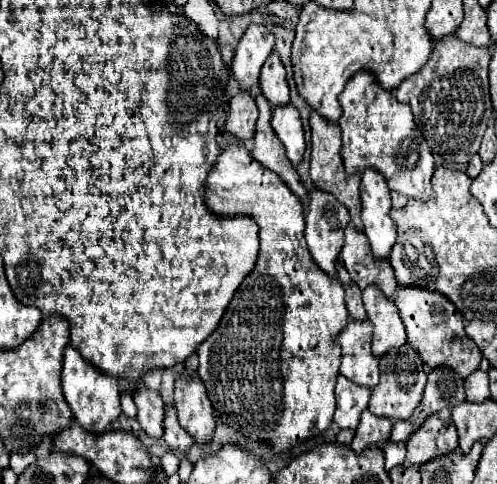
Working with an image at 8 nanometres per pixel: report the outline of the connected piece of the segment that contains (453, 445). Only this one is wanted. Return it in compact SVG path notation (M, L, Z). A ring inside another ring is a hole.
M443 409L425 419L425 423L407 439L405 465L423 465L431 457L457 449L457 431L451 421L451 411Z

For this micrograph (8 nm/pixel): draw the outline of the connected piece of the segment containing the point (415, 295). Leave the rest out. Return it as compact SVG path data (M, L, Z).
M399 285L395 305L401 313L401 319L407 329L407 343L415 347L415 351L421 355L423 363L433 367L447 365L461 373L461 377L467 377L473 369L481 363L479 347L467 337L463 315L455 309L455 305L443 297L437 291L415 287L415 285Z

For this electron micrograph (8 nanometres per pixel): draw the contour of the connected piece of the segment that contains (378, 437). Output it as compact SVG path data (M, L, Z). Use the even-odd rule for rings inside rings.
M369 409L361 413L361 421L355 429L355 437L351 441L351 449L355 453L361 453L367 445L383 445L383 441L389 439L393 421L387 417L375 417Z

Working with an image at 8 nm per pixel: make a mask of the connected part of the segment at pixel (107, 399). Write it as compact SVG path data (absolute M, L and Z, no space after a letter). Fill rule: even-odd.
M67 345L63 351L63 371L61 371L61 389L65 395L65 401L69 403L73 417L85 427L91 429L91 433L103 433L109 429L111 421L115 421L121 413L119 405L119 385L117 379L95 369L89 361L83 359L79 349L73 345Z

